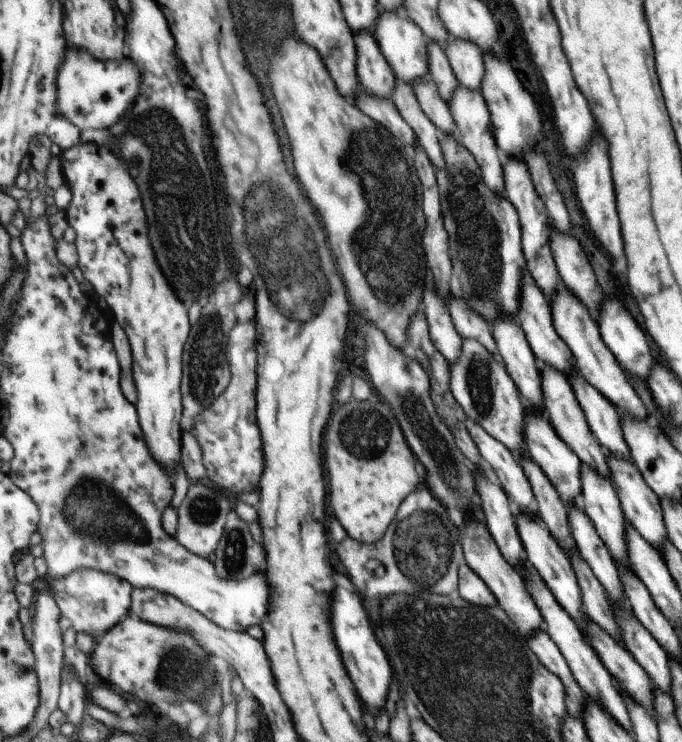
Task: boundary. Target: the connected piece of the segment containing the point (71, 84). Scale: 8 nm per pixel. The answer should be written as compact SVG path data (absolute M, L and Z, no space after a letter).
M67 50L67 64L59 70L59 112L82 130L109 129L135 104L143 82L141 68L131 60L101 62L87 50Z

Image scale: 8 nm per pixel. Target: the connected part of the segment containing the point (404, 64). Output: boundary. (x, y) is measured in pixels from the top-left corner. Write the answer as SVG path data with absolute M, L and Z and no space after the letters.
M402 6L391 12L389 10L380 11L371 34L379 52L389 64L394 78L399 78L407 86L415 86L417 80L428 76L430 66L427 65L427 39L421 30L409 20Z

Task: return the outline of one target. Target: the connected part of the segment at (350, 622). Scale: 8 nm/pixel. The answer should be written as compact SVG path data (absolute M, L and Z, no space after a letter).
M339 588L339 592L335 592L333 624L335 624L335 640L339 640L339 648L343 648L343 656L347 656L347 672L351 672L351 680L355 680L355 688L363 692L363 704L367 704L367 712L375 716L385 706L389 684L391 684L391 668L387 672L387 658L373 638L361 602L357 600L355 594L347 592L345 588Z

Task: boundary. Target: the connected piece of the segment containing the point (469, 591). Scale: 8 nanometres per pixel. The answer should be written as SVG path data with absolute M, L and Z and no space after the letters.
M465 564L459 569L458 592L462 600L471 605L479 605L483 608L496 606L496 601L491 594L490 589L483 584L481 578L474 572L471 572Z

